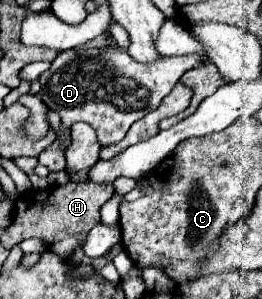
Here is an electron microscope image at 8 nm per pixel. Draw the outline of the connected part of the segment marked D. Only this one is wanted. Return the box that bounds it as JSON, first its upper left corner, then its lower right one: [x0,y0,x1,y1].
[41,47,203,145]

